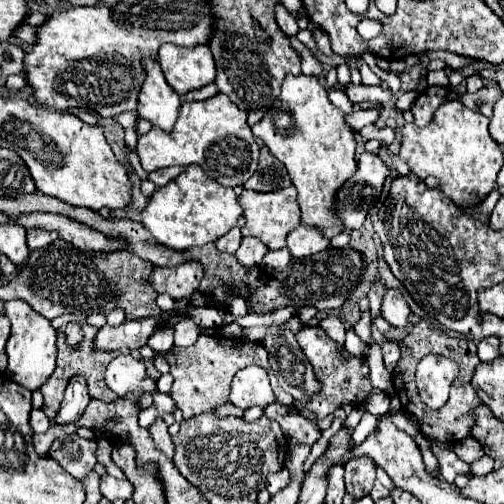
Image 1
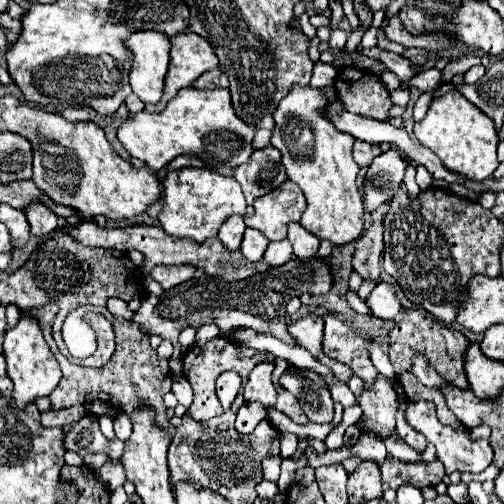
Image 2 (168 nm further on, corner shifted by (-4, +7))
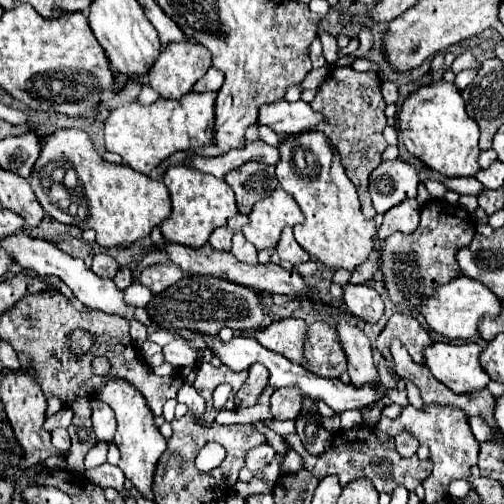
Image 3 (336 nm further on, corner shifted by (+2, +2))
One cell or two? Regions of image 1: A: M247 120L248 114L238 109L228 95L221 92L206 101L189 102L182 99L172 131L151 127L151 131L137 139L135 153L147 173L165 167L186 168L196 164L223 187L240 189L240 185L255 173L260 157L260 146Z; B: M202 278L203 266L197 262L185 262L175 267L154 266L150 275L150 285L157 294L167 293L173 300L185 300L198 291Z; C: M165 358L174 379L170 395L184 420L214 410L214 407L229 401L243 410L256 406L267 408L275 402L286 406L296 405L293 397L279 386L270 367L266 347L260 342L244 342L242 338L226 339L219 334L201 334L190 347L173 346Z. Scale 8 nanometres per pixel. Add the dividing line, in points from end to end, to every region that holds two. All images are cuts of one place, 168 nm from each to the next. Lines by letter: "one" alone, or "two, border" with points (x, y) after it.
A: one
B: one
C: two, border (230, 400), (229, 389), (234, 375), (245, 366), (256, 364), (268, 374), (276, 401)

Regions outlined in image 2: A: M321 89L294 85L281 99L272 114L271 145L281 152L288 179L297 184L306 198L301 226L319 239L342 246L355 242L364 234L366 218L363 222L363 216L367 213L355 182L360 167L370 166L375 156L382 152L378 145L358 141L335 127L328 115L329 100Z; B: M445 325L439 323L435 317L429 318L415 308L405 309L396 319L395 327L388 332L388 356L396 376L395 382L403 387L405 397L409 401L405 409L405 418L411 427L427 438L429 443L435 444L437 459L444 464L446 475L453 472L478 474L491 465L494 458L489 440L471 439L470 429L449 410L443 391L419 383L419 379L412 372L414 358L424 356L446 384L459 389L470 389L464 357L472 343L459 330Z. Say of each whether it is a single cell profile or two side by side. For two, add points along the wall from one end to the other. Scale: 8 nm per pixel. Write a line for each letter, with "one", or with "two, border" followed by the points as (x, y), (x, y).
A: two, border (357, 140), (352, 146), (352, 156), (360, 166)
B: two, border (409, 401), (427, 398), (434, 404), (436, 416), (443, 423), (457, 430), (466, 428)

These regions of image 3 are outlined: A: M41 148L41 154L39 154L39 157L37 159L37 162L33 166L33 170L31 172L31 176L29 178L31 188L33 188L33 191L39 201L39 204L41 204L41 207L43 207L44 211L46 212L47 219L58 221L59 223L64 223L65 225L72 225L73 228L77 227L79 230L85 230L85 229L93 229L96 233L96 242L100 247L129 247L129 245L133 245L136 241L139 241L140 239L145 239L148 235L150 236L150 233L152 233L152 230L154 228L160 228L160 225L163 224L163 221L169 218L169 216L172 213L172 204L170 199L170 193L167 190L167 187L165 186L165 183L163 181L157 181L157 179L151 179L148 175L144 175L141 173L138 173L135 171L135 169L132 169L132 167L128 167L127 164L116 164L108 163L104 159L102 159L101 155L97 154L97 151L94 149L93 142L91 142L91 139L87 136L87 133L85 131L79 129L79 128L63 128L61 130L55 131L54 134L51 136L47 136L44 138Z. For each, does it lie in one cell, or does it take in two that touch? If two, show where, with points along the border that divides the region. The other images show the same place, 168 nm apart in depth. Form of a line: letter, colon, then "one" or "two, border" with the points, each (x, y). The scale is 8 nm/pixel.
A: one

